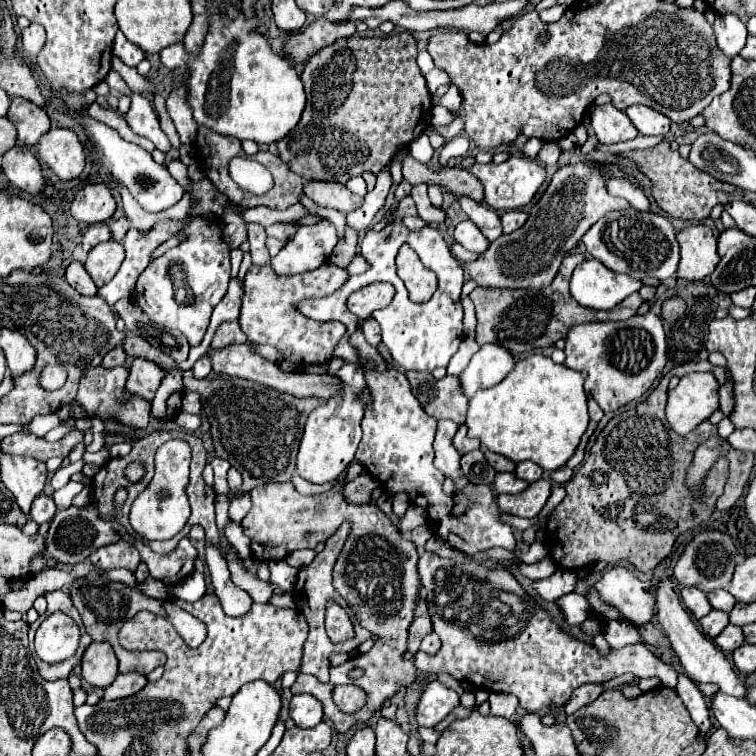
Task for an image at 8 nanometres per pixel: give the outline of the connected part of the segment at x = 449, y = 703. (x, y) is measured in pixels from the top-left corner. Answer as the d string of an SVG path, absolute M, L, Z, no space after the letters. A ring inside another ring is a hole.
M430 682L418 702L416 708L416 720L420 726L434 728L438 722L442 722L456 706L460 706L460 696L446 688L440 682Z

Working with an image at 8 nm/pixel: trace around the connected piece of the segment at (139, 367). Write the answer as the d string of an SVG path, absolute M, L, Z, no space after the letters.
M134 358L128 364L128 372L130 374L128 374L128 380L124 386L126 394L152 402L162 378L164 378L164 372L154 362L148 362L142 358Z

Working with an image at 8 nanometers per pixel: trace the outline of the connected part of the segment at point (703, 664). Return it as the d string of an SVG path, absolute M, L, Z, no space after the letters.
M668 576L662 578L656 584L654 596L656 596L656 610L658 610L656 616L658 616L658 622L660 622L662 630L666 632L666 636L670 638L672 648L678 654L686 674L692 680L696 680L696 682L718 684L724 694L730 694L730 696L736 696L736 698L744 698L746 696L746 688L744 688L742 680L732 672L732 664L728 662L728 658L696 628L692 616L684 610L682 602L680 602L680 598L676 594L676 584L672 584L672 580Z

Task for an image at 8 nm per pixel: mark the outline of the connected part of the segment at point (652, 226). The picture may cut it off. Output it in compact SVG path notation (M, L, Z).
M636 208L630 210L614 210L600 218L582 238L590 256L598 258L606 268L628 274L636 280L658 278L666 280L676 274L678 268L678 240L676 230L668 222L668 218L654 212L640 212Z

